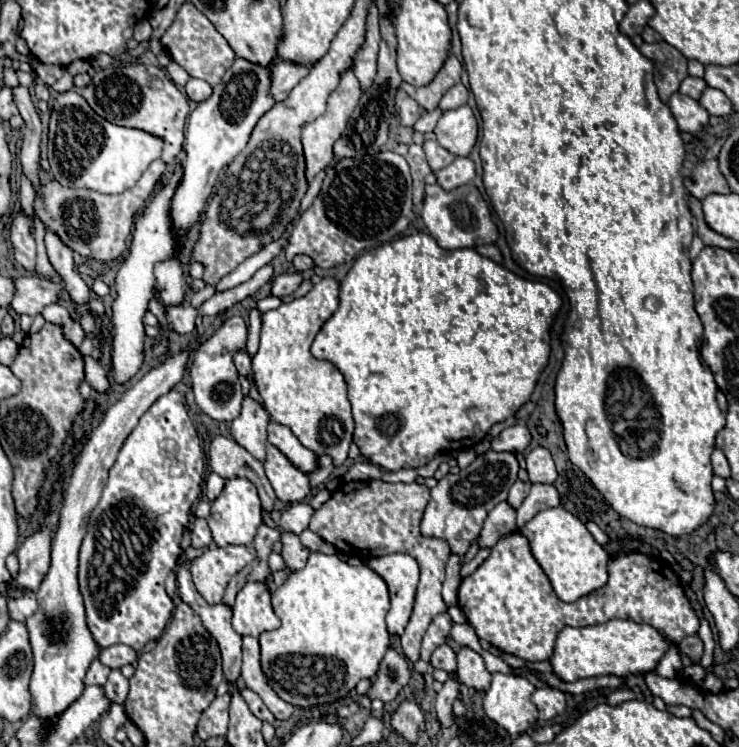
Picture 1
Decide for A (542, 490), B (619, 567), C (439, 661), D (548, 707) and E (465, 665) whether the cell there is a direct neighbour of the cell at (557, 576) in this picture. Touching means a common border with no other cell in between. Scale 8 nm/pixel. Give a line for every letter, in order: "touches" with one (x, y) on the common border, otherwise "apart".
A: touches (537, 513)
B: touches (549, 579)
C: apart
D: apart
E: apart

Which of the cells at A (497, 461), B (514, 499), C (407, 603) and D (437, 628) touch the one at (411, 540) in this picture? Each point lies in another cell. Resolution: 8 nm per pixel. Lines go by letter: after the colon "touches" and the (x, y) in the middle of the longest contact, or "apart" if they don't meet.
A: touches (431, 536)
B: apart
C: touches (417, 583)
D: touches (426, 630)

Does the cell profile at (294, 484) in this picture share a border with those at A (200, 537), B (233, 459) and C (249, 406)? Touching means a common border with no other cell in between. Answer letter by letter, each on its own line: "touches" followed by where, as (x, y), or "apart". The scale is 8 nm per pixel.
A: apart
B: touches (269, 481)
C: touches (266, 452)

